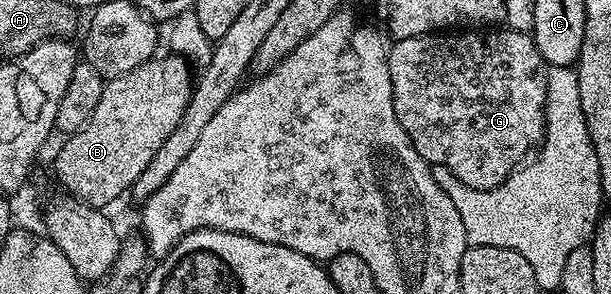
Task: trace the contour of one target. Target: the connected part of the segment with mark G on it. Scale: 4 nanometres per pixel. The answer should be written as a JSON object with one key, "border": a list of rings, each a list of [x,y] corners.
{"border":[[[458,29],[453,33],[417,35],[416,37],[397,40],[389,48],[388,65],[392,77],[392,105],[396,109],[396,121],[400,121],[404,133],[408,133],[416,153],[420,153],[420,157],[424,157],[424,161],[428,164],[444,165],[448,169],[452,169],[454,176],[460,181],[464,181],[464,185],[485,191],[500,185],[512,172],[523,166],[527,156],[541,144],[546,132],[546,76],[548,65],[544,61],[544,57],[540,57],[540,49],[536,49],[533,34],[509,29]]]}

